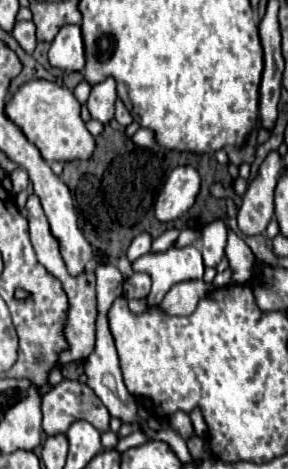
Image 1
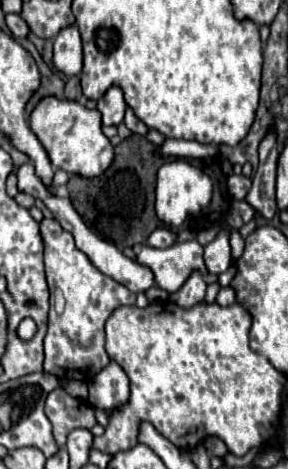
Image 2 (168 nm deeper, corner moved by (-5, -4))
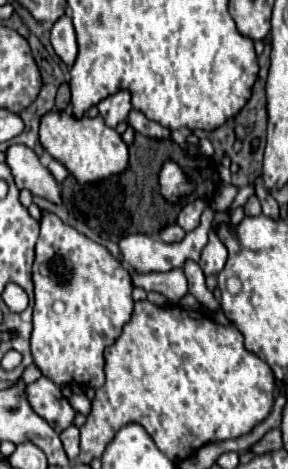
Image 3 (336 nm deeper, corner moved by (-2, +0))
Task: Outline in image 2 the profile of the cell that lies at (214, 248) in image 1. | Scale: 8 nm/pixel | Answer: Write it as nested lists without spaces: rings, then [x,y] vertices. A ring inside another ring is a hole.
[[[227,226],[219,232],[219,236],[205,246],[205,266],[211,274],[223,274],[231,266],[231,248],[229,248],[229,232]]]

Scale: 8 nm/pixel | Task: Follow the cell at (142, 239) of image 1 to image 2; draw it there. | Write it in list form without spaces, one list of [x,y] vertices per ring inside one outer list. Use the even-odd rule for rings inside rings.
[[[157,228],[147,240],[147,244],[155,246],[155,248],[169,248],[175,242],[177,242],[177,232],[171,228]]]

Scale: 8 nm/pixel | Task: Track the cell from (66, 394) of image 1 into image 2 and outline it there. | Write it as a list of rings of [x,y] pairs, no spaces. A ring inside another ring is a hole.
[[[63,388],[49,392],[45,402],[45,414],[55,430],[55,440],[59,446],[65,446],[67,434],[75,428],[93,428],[97,424],[91,406],[71,398]]]

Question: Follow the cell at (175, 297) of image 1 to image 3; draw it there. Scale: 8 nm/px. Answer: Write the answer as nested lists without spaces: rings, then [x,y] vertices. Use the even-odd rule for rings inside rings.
[[[188,260],[184,268],[186,268],[188,292],[190,292],[198,302],[202,302],[206,308],[210,308],[210,311],[216,312],[220,310],[218,301],[215,300],[214,296],[212,296],[212,292],[210,292],[210,290],[206,288],[206,284],[204,284],[204,272],[200,270],[200,266],[198,266],[196,262]]]

